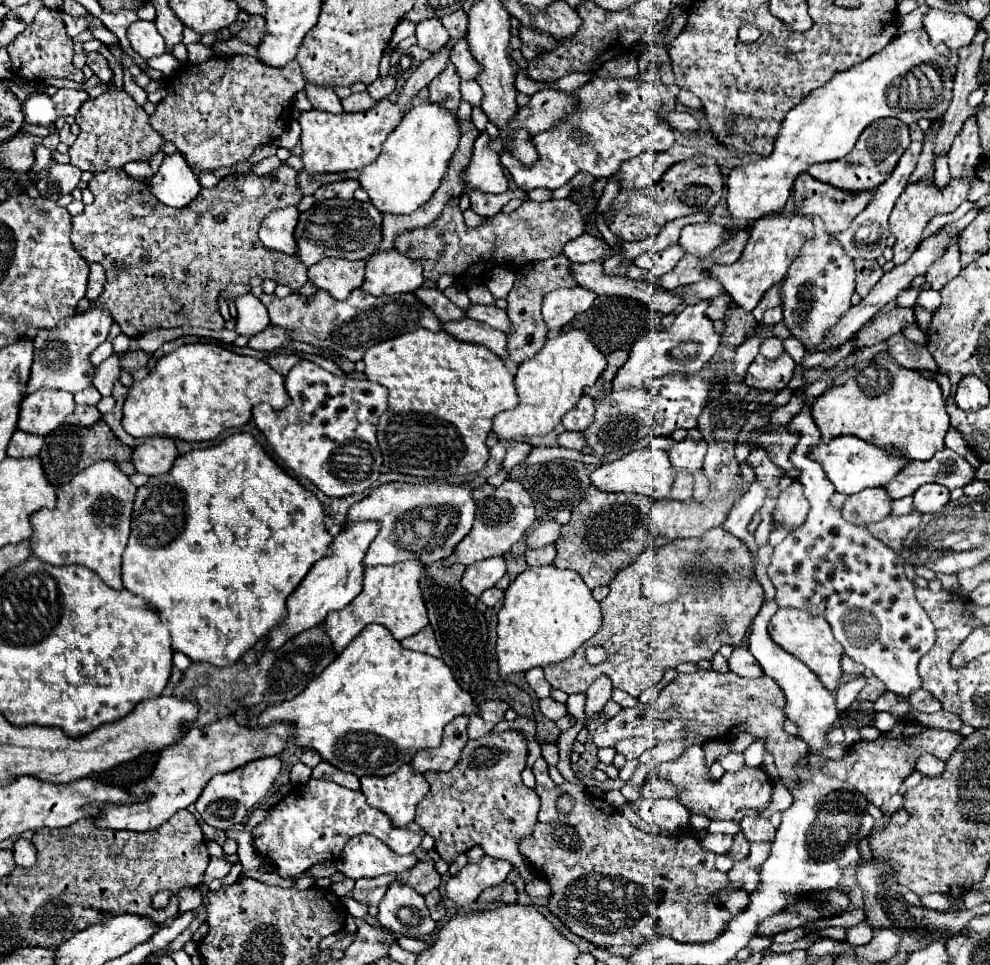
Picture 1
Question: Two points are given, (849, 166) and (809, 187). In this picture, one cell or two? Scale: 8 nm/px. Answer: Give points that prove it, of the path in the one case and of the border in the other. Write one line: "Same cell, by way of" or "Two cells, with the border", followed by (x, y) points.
Two cells, with the border (806, 173), (809, 173), (813, 178), (821, 182), (832, 184), (846, 191), (858, 192), (877, 187)

